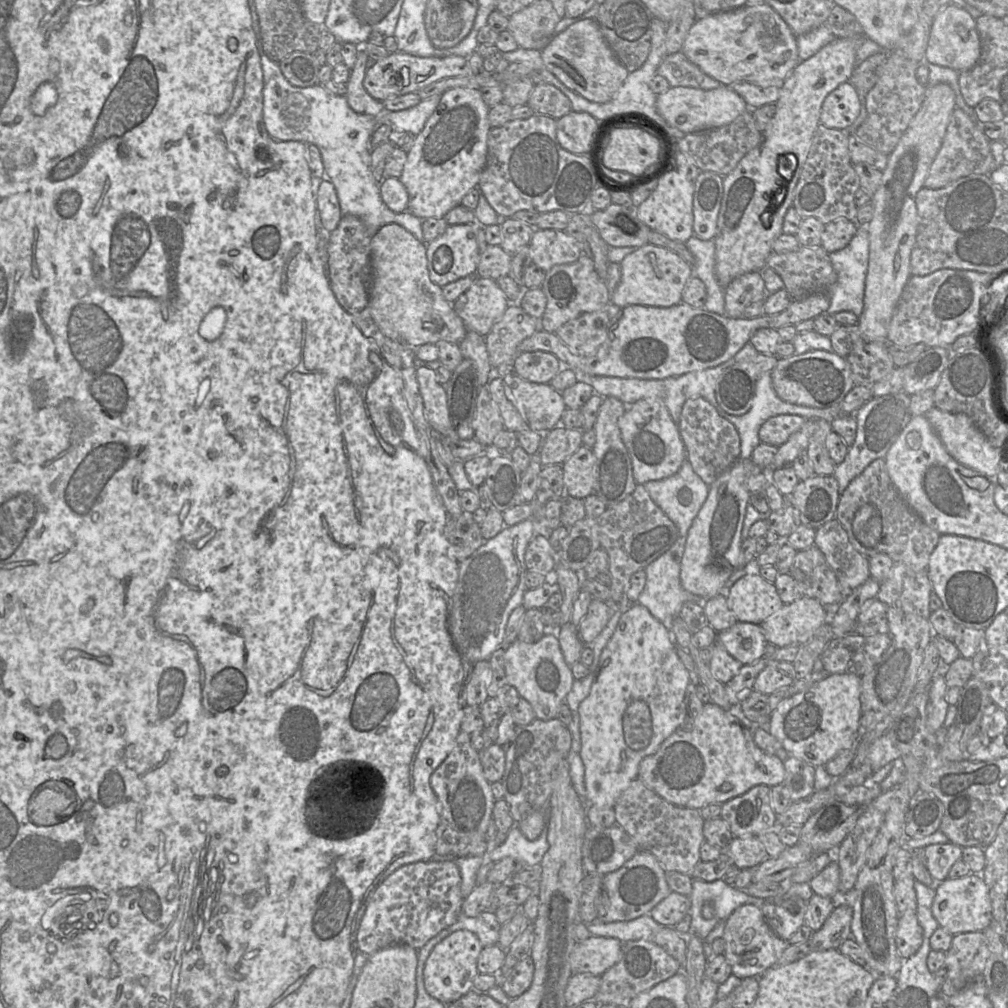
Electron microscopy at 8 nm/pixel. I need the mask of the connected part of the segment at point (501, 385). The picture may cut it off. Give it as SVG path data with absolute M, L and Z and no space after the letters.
M511 375L493 376L487 387L492 400L499 409L505 429L516 433L531 430L544 434L561 425L562 415L567 407L562 393L550 384L534 383L518 375Z

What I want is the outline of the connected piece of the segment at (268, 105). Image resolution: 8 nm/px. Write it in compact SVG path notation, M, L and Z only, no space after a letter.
M257 37L257 48L263 71L263 119L267 132L275 140L301 141L306 144L314 144L322 155L325 178L330 180L338 196L342 215L358 217L374 236L384 225L396 223L411 232L419 241L424 242L422 221L408 211L395 213L383 202L380 195L380 184L376 182L371 171L371 136L381 125L389 125L394 135L412 133L417 136L424 128L429 117L436 110L441 95L434 95L422 100L419 104L401 111L383 110L378 116L356 113L348 104L346 96L334 95L327 91L321 84L301 88L291 85L282 74L279 64L272 61L263 50L262 39Z

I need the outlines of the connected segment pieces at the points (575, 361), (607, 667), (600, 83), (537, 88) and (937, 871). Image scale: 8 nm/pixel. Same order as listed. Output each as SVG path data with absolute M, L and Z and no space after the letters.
M813 293L810 295L807 295L801 299L794 299L792 303L782 312L778 314L773 315L761 315L753 319L745 319L745 318L730 318L726 315L719 315L710 311L707 311L702 308L694 308L688 304L685 304L683 302L680 302L677 305L671 306L671 307L652 307L652 306L643 306L643 305L628 305L620 312L618 312L617 316L615 317L615 324L611 327L607 338L605 342L599 347L597 353L594 356L591 357L583 357L579 355L573 354L569 348L560 340L560 338L555 333L546 332L543 330L538 330L535 332L532 336L525 339L520 345L519 345L519 353L523 352L532 352L532 351L544 351L544 352L550 352L554 354L561 362L567 364L572 368L575 372L582 372L587 375L591 376L610 376L610 377L621 377L621 378L639 378L639 379L652 379L652 380L658 380L658 379L665 379L669 377L674 376L681 376L683 374L713 368L716 367L730 358L732 358L738 351L741 350L741 348L749 343L751 336L754 332L756 332L759 329L762 328L773 328L773 329L779 329L780 327L783 327L785 325L796 325L802 321L814 319L818 315L827 312L830 305L830 299L828 293Z
M634 603L632 607L620 617L615 632L601 653L597 668L593 671L593 677L589 685L589 694L580 703L578 709L581 737L580 756L585 768L585 802L599 808L614 808L621 793L629 787L632 780L638 778L640 762L645 757L655 754L660 745L670 735L681 728L684 719L684 696L689 683L689 673L677 654L670 631L658 621L646 607Z
M594 18L578 21L556 34L541 51L541 56L546 69L566 87L595 103L610 101L629 74L607 44Z
M545 82L534 86L527 105L535 114L547 115L554 119L572 111L569 98L555 86Z
M951 842L930 844L913 851L936 883L948 878L953 864L962 858L962 847Z

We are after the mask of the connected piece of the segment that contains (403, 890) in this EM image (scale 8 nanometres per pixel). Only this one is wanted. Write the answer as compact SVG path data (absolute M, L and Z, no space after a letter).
M424 860L404 865L380 883L370 897L358 926L356 952L371 955L395 944L419 949L457 921L464 899L454 861Z

